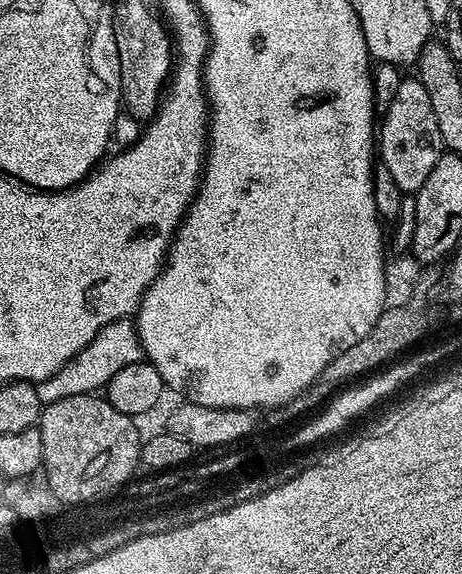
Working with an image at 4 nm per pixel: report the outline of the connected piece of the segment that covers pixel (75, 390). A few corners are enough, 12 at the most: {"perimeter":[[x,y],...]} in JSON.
{"perimeter":[[130,319],[106,324],[93,341],[36,388],[45,406],[104,389],[142,361]]}

